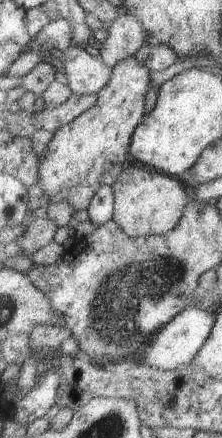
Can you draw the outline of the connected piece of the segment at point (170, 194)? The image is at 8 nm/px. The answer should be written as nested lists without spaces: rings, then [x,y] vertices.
[[[125,165],[112,185],[115,191],[113,217],[130,237],[163,236],[182,219],[192,194],[181,179],[162,173],[149,165]]]

